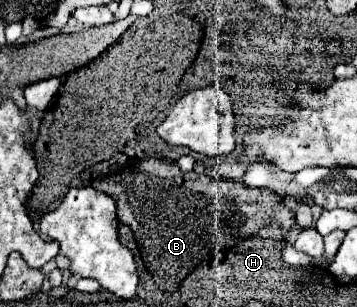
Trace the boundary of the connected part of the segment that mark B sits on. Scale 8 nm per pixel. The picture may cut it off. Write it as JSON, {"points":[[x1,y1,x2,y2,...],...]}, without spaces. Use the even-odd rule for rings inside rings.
{"points":[[146,159,134,165,132,169,122,169,92,185,108,193,116,201,120,223,128,225,134,231,140,257,148,273,152,275,154,283,162,291,178,289,180,281,204,259,224,255,226,249,236,245,240,239,260,233,264,225,270,223,276,227,284,227,286,231,290,231,290,225,292,225,290,211,270,191,244,187,242,183,234,183,234,181,218,181,208,175,196,175,194,171,182,173,174,163,164,163,158,159]]}

